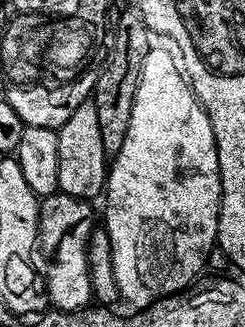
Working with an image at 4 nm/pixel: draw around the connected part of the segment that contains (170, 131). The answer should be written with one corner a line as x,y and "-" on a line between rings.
157,45
150,46
143,60
131,123
123,147
112,156
103,192
103,226
111,237
115,282
119,285
121,299
129,302
133,309
150,307
156,299
186,290
200,276
197,274
204,269
209,250
214,250
217,242
221,174
211,121
189,86
186,72
177,68
178,60
174,52
169,51

